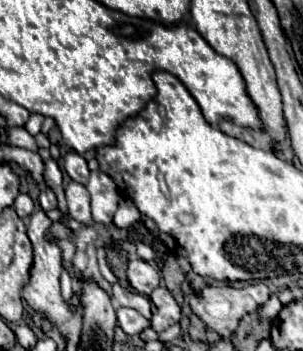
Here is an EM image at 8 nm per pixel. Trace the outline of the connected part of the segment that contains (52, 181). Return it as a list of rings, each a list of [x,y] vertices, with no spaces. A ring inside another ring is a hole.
[[[39,148],[38,153],[45,161],[45,169],[43,175],[46,184],[53,189],[56,196],[60,199],[60,194],[64,195],[62,172],[59,169],[57,162],[51,158],[48,149]]]

